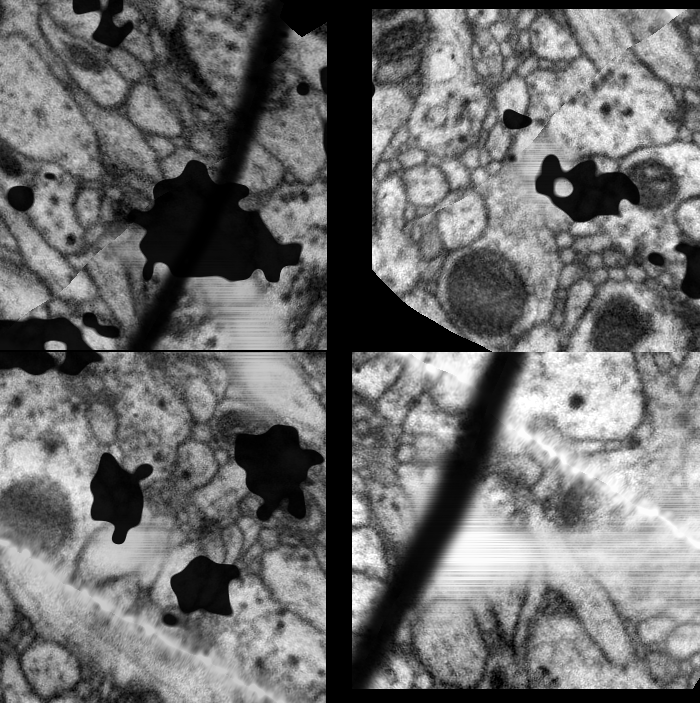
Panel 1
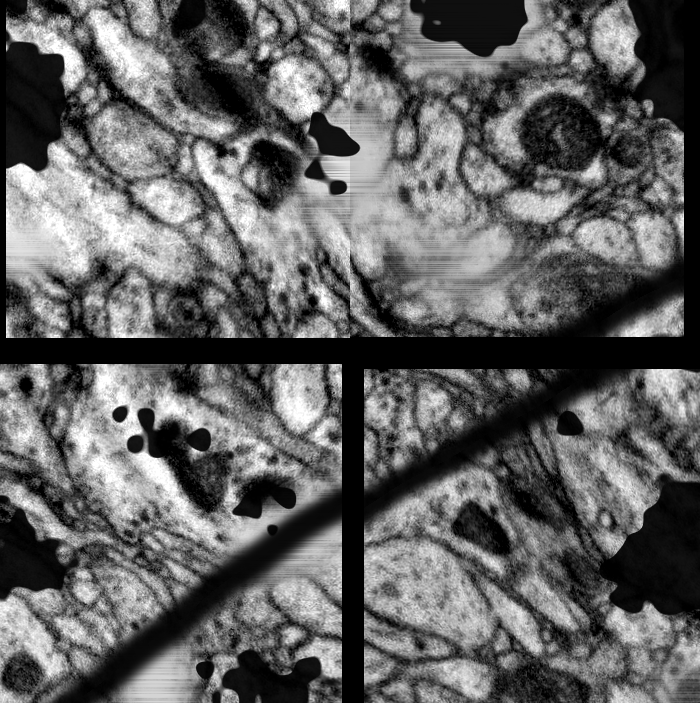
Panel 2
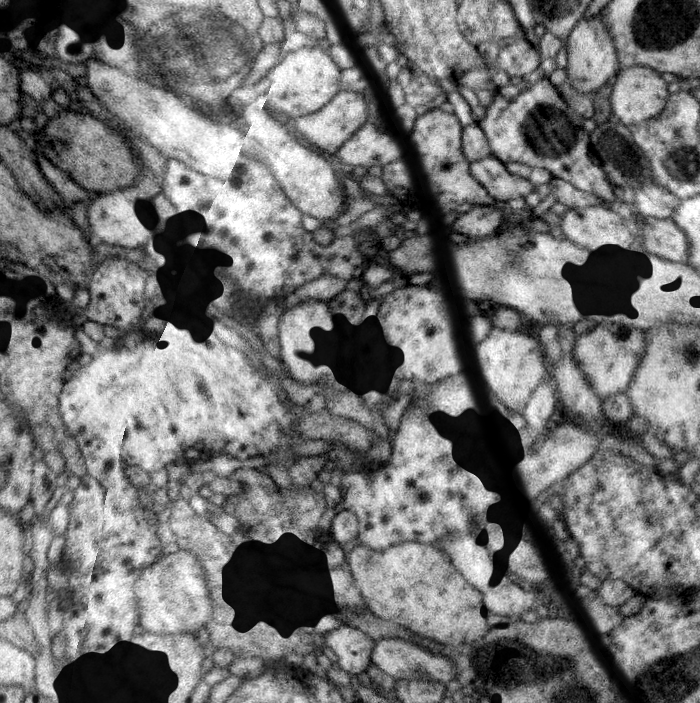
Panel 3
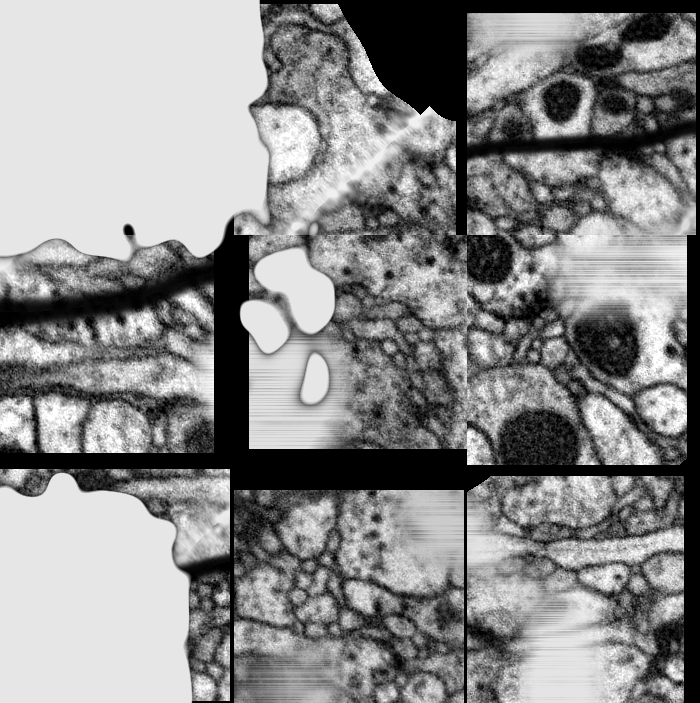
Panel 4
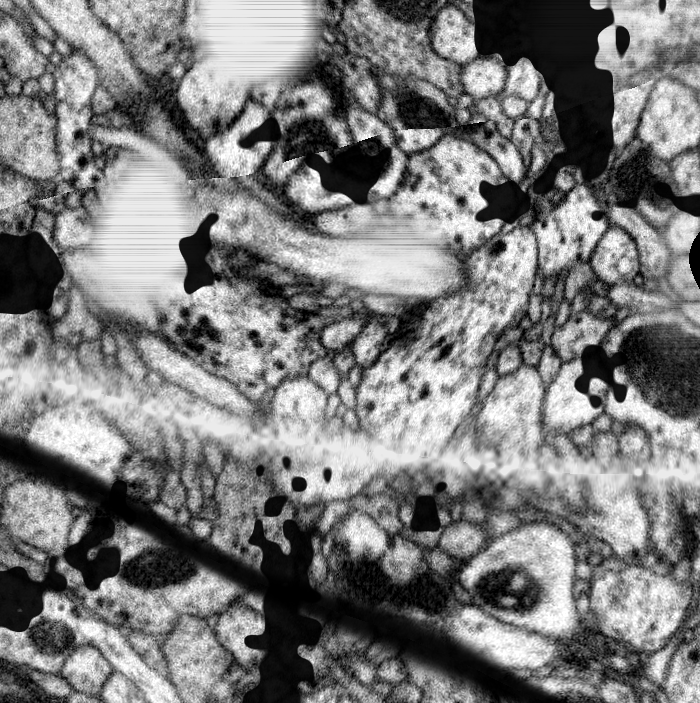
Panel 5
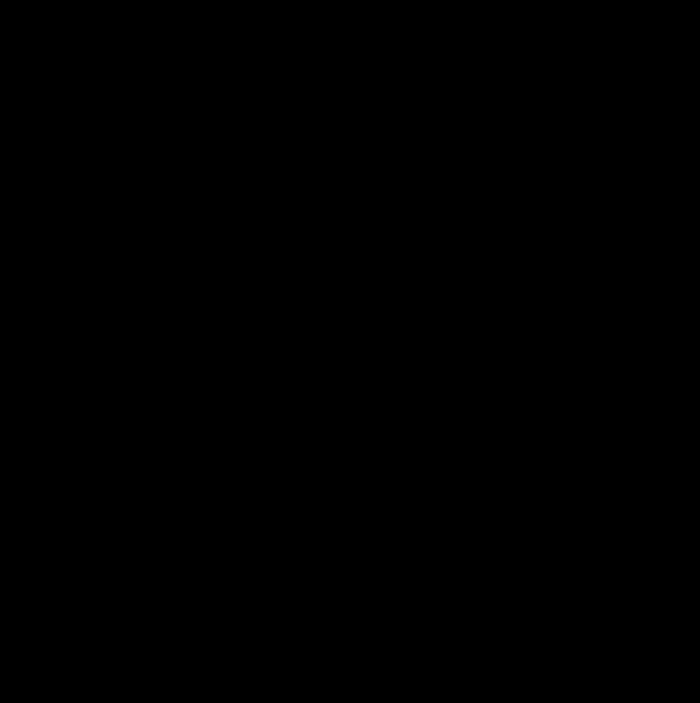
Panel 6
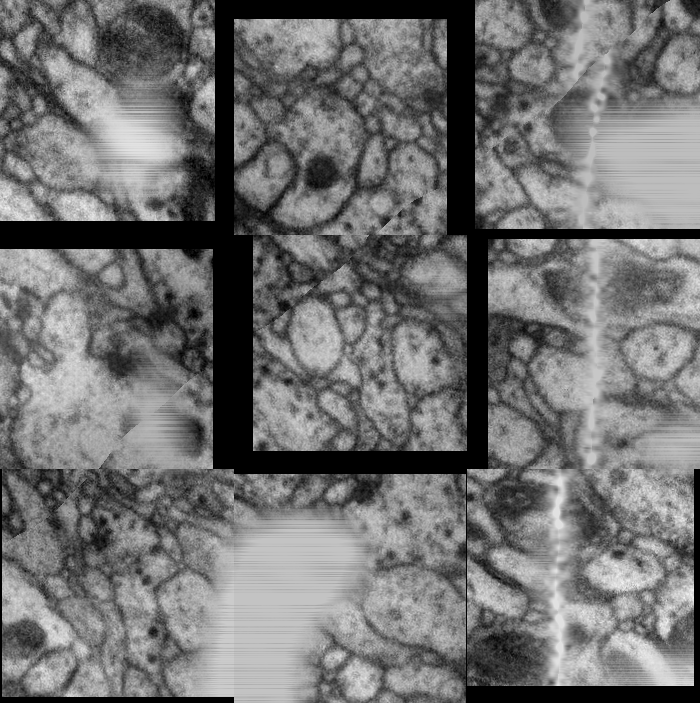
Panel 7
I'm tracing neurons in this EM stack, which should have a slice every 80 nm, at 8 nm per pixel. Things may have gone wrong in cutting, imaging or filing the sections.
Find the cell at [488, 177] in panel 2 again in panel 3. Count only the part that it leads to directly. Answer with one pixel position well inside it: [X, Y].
[475, 147]

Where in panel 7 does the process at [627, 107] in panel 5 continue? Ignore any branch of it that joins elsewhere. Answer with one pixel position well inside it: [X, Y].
[604, 32]

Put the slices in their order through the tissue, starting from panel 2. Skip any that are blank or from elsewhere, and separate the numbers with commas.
2, 7, 3, 1, 4, 5

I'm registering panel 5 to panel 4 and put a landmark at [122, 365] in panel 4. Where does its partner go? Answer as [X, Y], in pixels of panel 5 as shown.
[162, 149]

